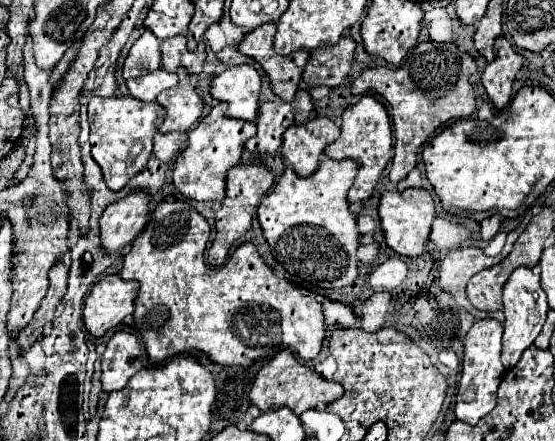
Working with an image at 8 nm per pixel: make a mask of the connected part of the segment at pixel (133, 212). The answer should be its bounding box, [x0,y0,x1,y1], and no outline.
[99,194,149,254]

